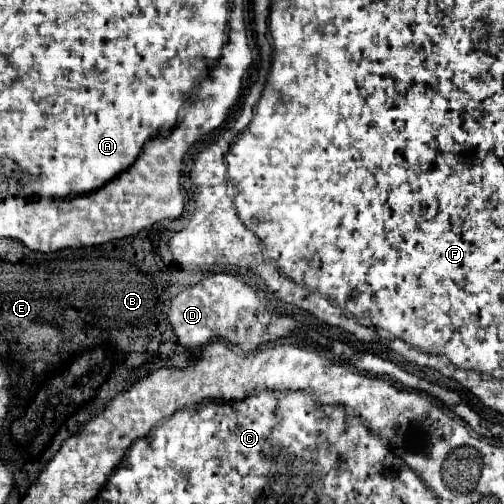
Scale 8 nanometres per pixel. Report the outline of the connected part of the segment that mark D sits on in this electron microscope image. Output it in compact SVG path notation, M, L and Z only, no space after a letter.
M216 273L212 277L206 277L202 283L188 287L180 295L176 295L170 303L168 319L180 345L190 349L204 347L214 337L222 337L230 343L236 343L244 351L252 351L252 347L258 347L260 343L290 337L294 329L300 327L288 315L270 313L260 303L258 293L252 287L244 285L238 277L228 273Z

